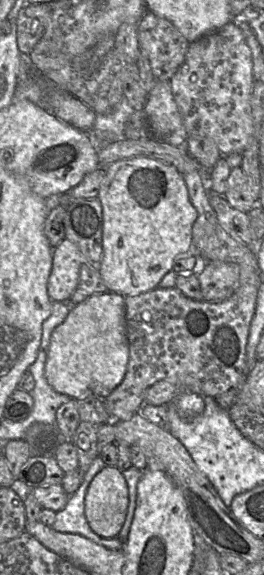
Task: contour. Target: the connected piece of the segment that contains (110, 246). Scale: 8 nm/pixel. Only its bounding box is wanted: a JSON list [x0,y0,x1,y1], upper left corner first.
[98,157,198,296]

